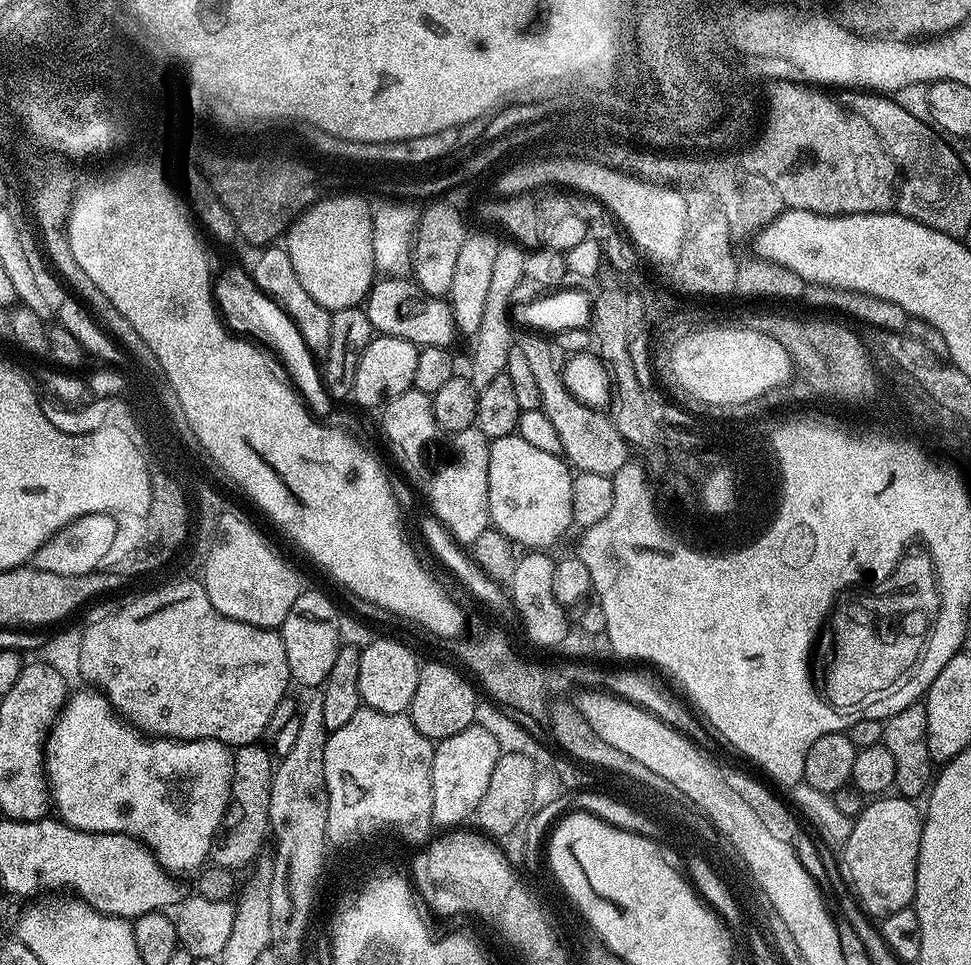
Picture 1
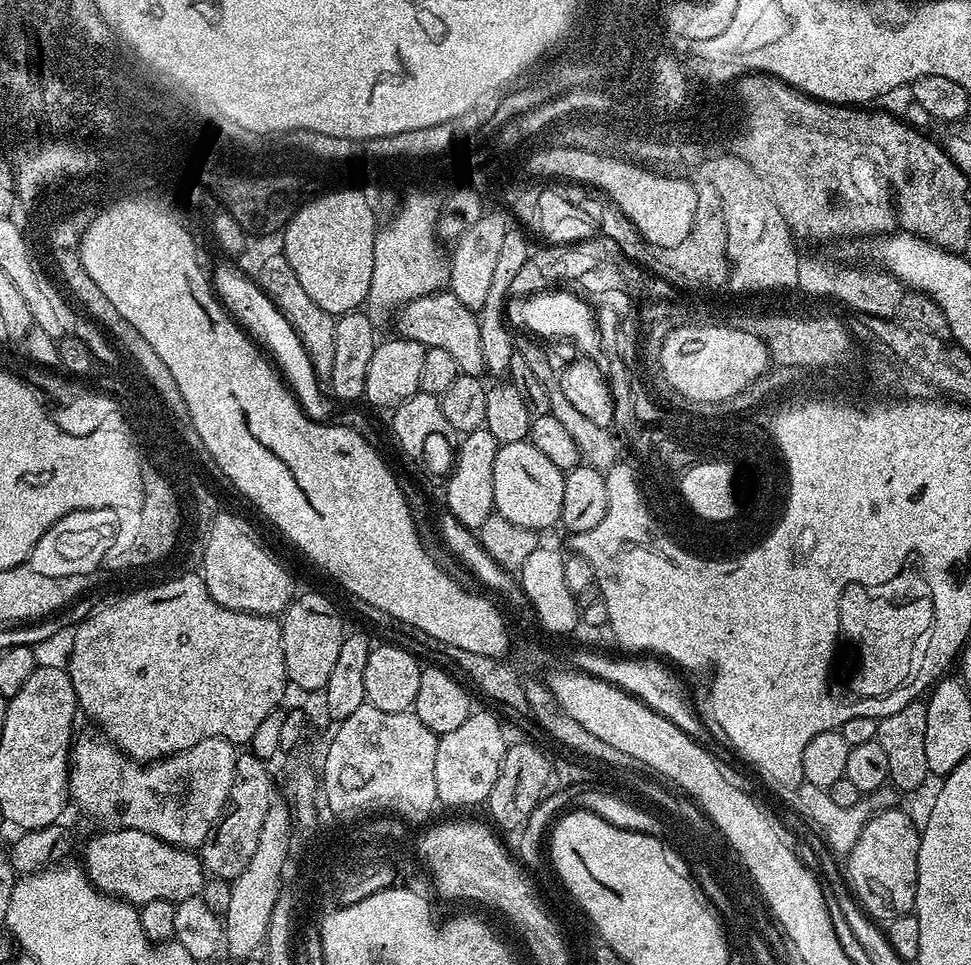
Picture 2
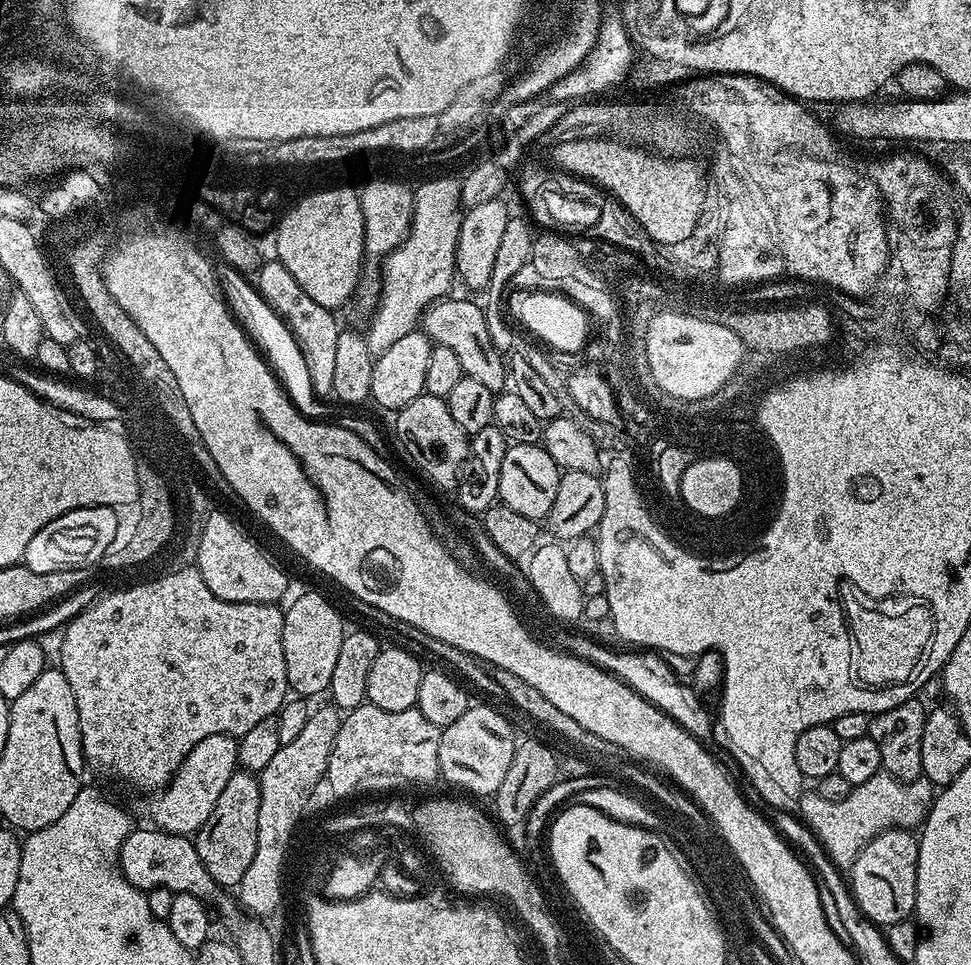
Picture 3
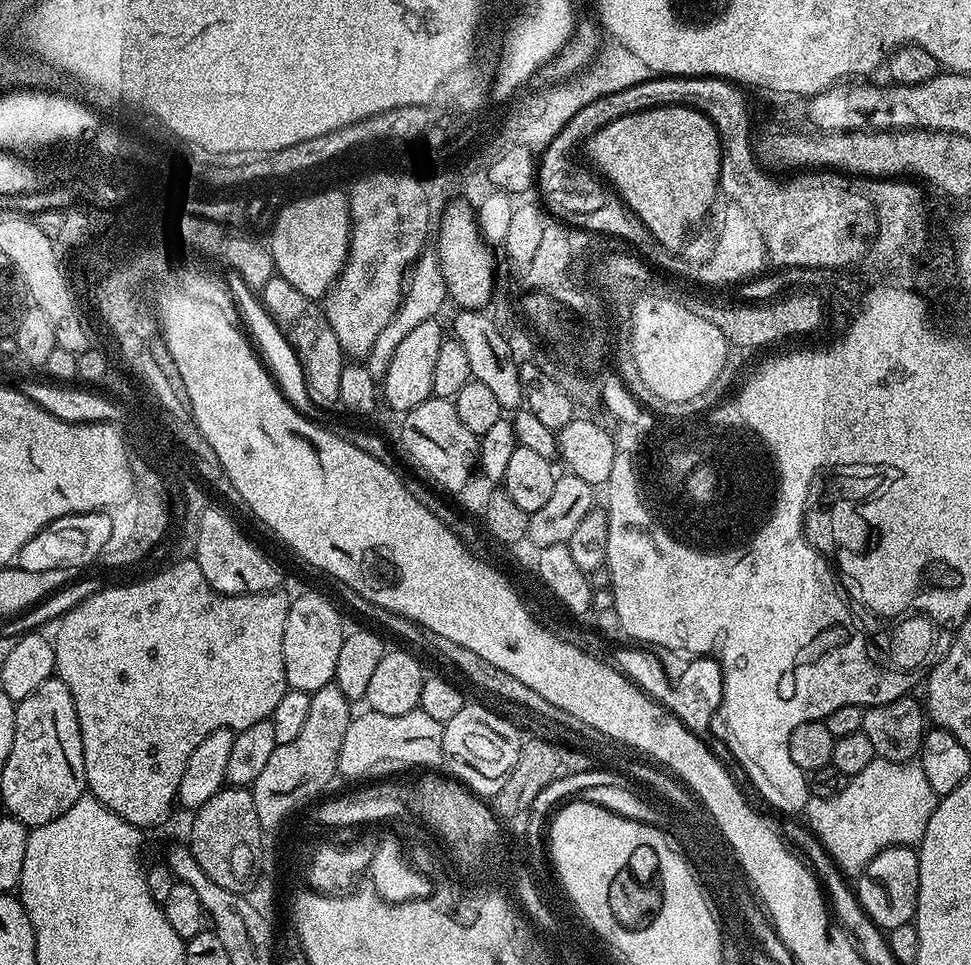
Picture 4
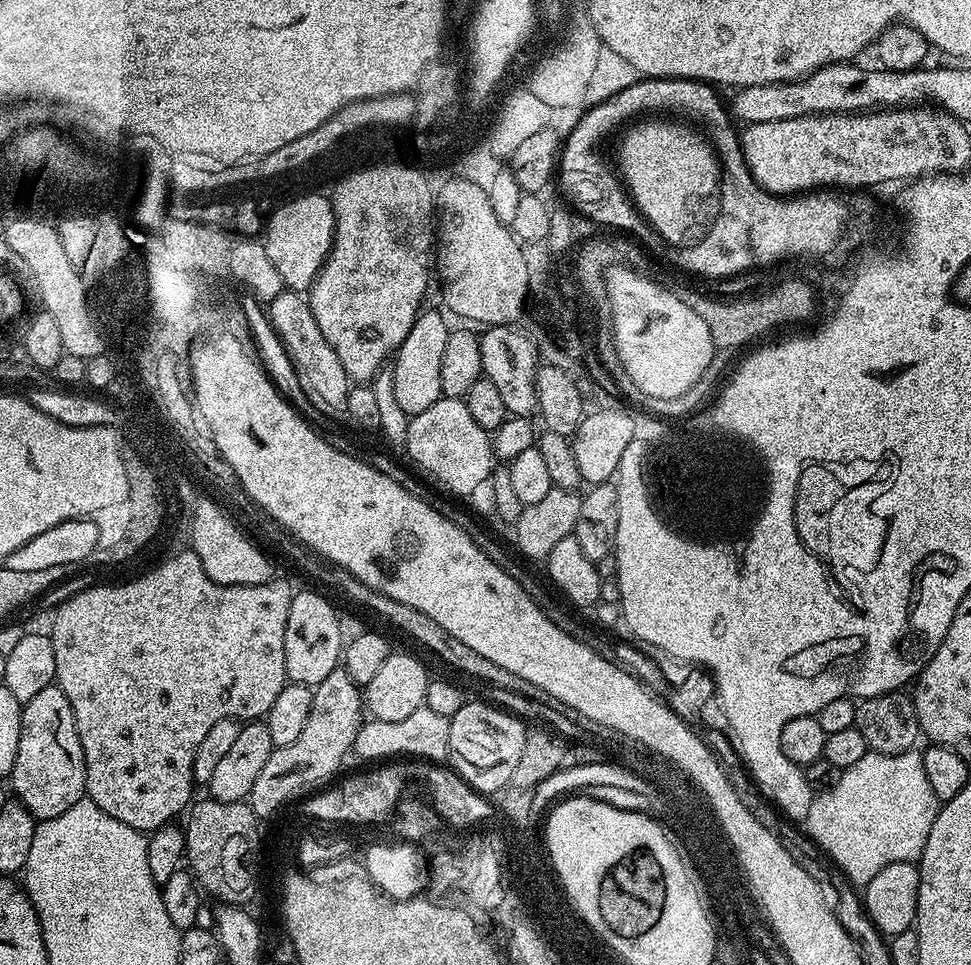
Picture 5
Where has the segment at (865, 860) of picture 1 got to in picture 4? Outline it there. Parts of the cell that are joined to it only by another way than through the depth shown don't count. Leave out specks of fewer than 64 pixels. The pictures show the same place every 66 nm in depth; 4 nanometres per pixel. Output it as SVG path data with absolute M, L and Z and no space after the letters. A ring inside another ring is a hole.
M912 846L882 850L864 867L854 884L860 905L877 926L885 930L913 923L918 902L918 866L920 858Z

